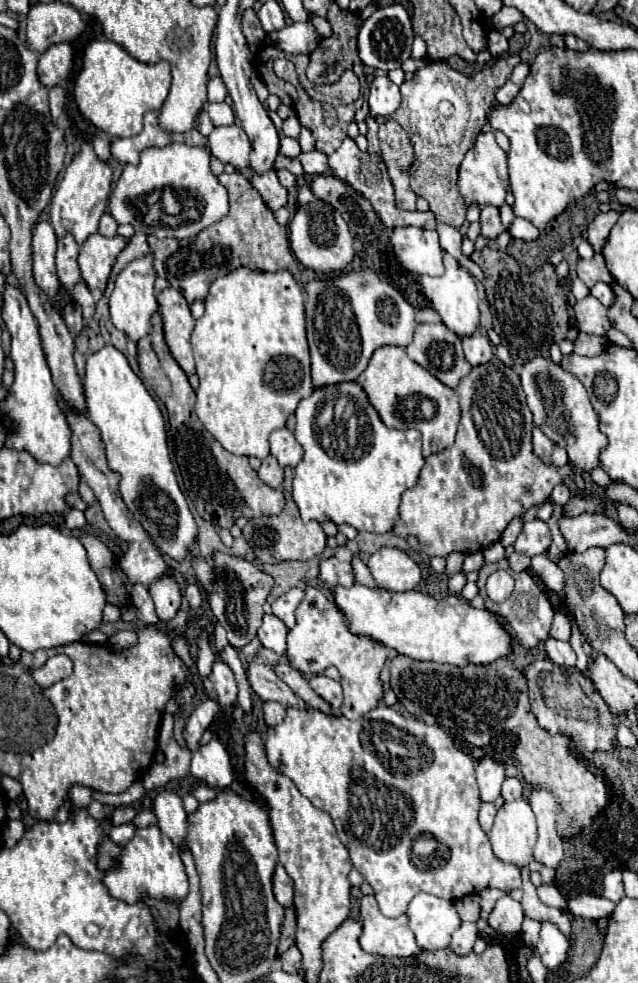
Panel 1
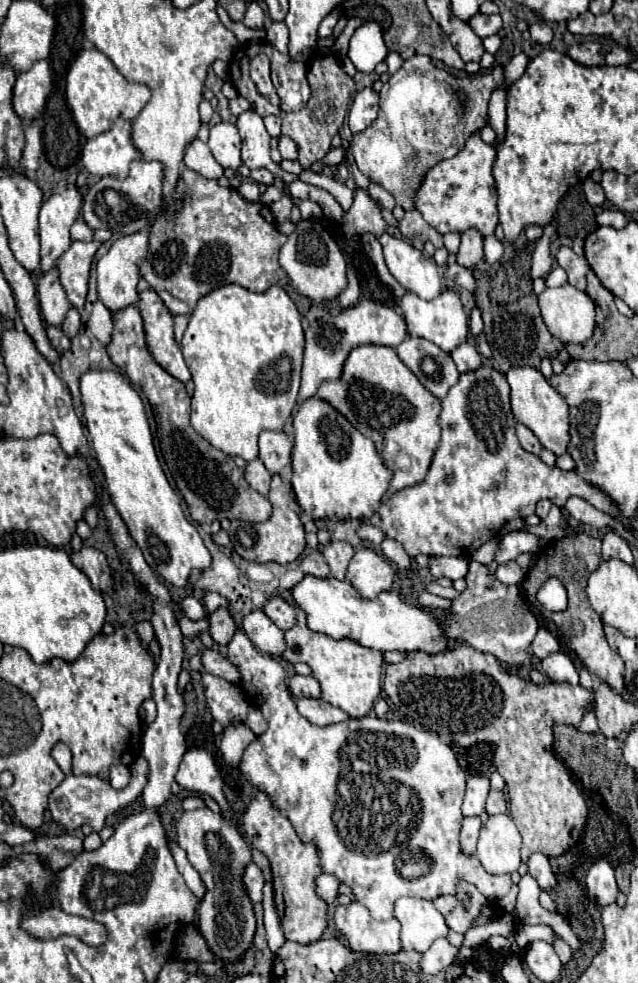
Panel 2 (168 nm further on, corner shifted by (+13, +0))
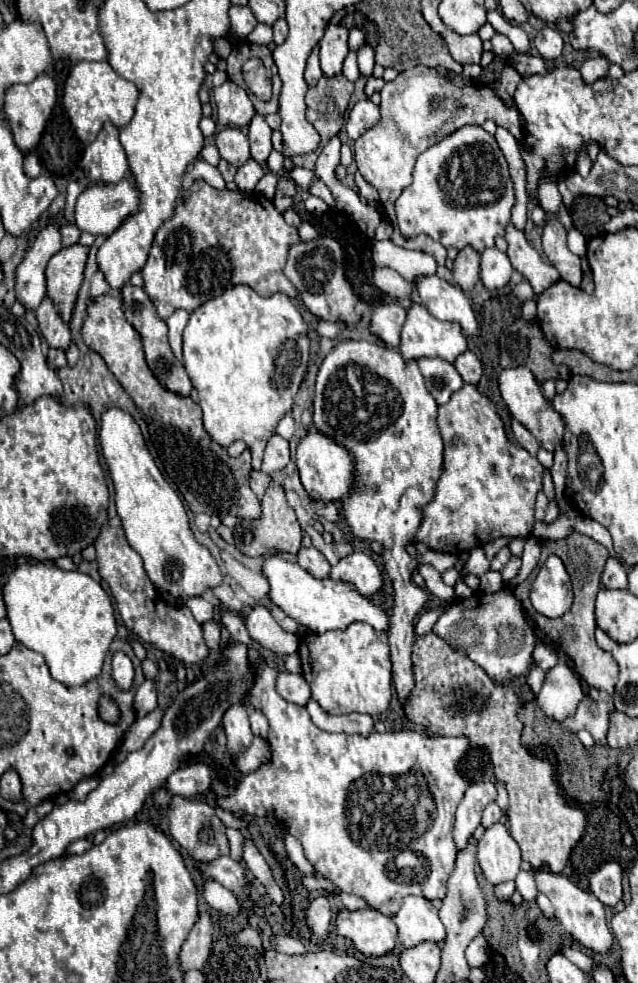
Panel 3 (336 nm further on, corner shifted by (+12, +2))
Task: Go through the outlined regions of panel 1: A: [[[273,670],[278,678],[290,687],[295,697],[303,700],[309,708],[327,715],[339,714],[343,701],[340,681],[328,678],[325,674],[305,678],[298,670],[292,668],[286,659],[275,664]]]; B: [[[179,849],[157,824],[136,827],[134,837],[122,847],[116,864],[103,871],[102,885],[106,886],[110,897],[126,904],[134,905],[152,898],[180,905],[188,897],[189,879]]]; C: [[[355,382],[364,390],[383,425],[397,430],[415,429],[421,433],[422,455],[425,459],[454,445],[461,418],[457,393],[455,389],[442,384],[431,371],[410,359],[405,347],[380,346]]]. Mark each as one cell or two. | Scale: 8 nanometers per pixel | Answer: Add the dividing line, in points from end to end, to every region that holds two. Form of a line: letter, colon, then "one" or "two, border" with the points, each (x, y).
A: two, border (307, 678), (306, 680), (309, 685), (329, 705), (334, 713)
B: one
C: one

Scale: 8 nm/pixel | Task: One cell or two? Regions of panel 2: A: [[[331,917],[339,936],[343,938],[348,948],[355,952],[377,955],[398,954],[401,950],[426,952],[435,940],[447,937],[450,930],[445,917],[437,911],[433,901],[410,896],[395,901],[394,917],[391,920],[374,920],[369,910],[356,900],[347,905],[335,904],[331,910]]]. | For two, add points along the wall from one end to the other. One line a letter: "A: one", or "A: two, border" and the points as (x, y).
A: two, border (394, 916), (399, 922), (399, 939), (402, 949)

